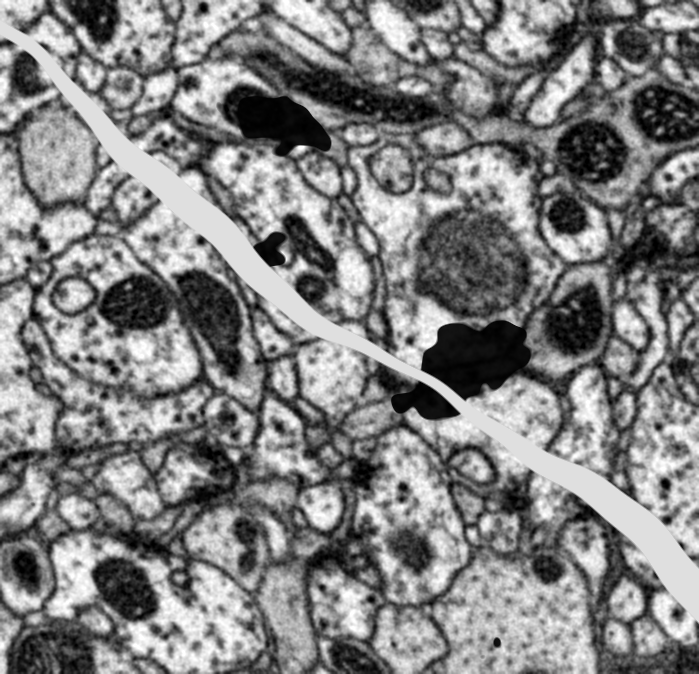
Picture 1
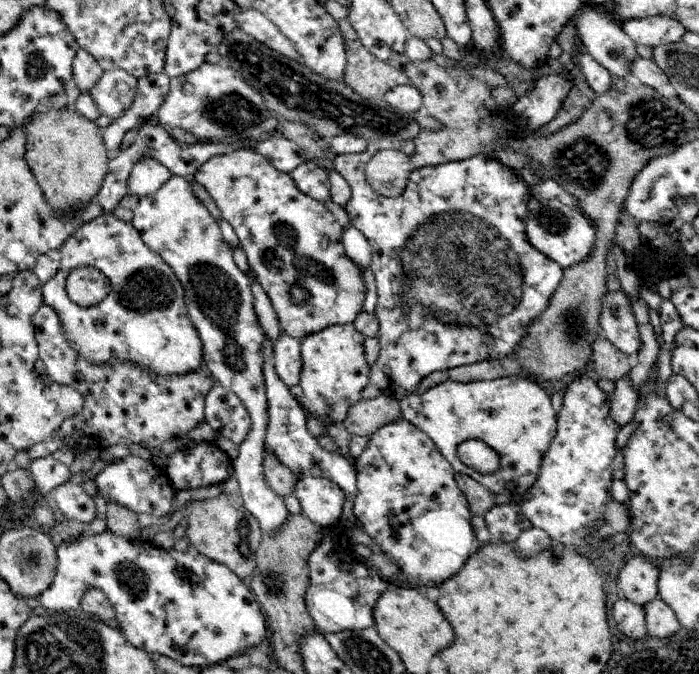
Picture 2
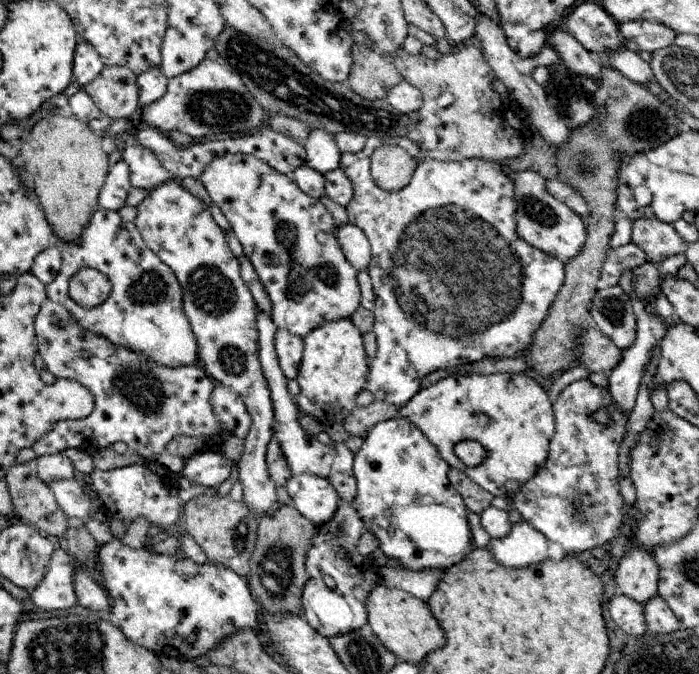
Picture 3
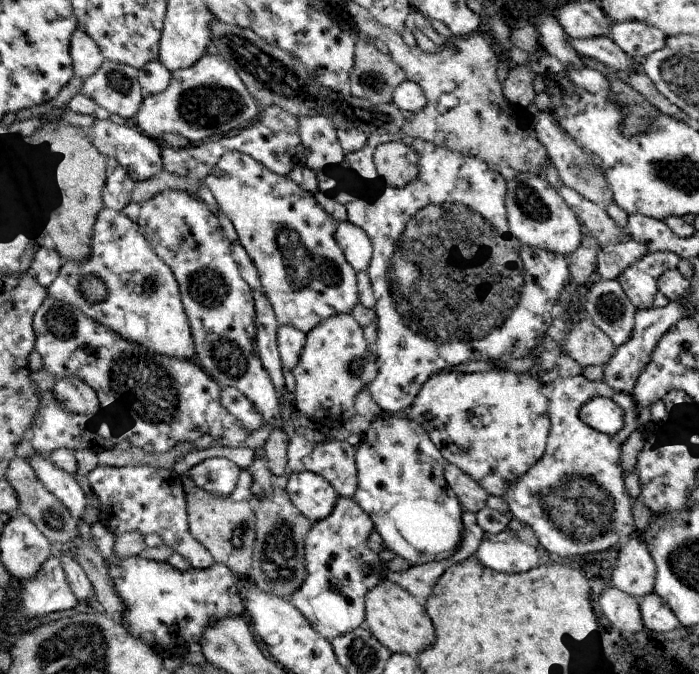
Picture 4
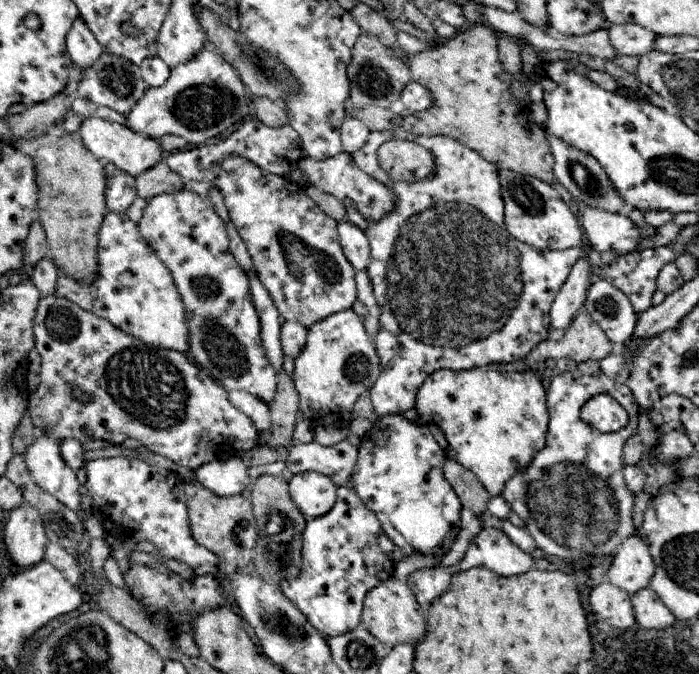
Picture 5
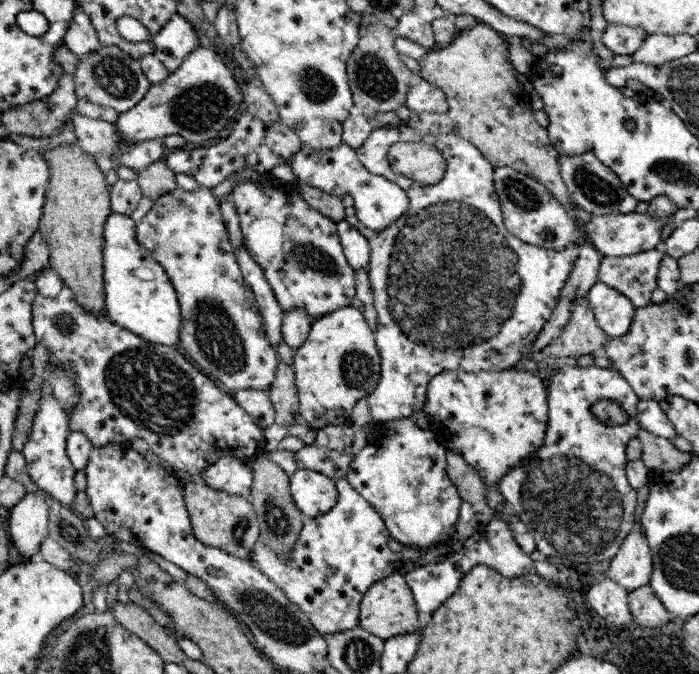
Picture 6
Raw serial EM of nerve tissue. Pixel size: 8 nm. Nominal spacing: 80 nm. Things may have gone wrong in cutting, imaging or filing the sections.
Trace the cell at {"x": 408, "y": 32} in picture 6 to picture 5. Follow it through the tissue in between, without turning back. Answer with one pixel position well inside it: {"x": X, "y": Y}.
{"x": 436, "y": 9}

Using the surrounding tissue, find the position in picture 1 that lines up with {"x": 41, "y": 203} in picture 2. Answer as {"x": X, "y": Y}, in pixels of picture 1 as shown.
{"x": 31, "y": 216}

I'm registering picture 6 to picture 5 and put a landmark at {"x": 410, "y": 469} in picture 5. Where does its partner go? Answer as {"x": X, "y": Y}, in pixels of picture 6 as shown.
{"x": 410, "y": 469}

